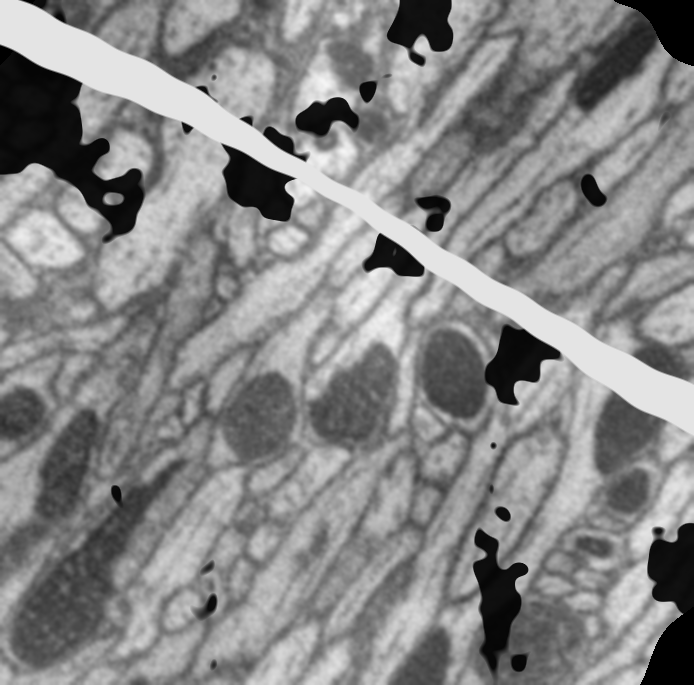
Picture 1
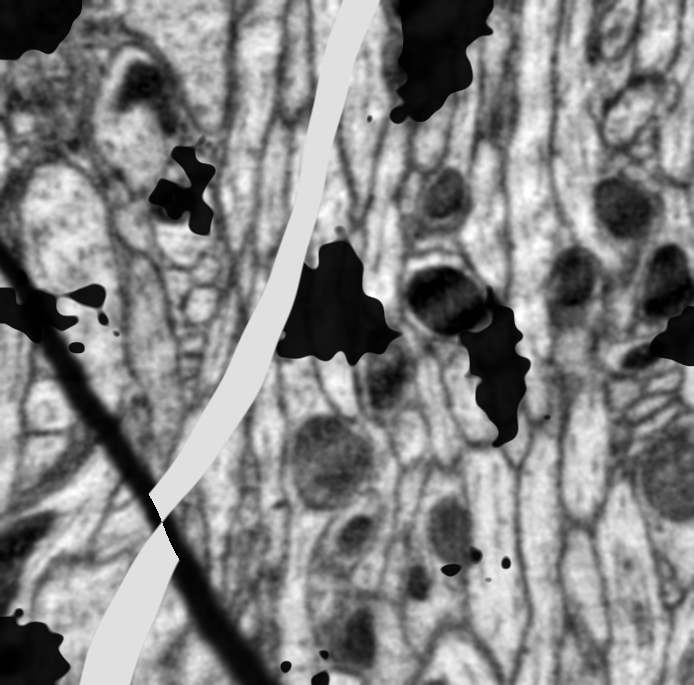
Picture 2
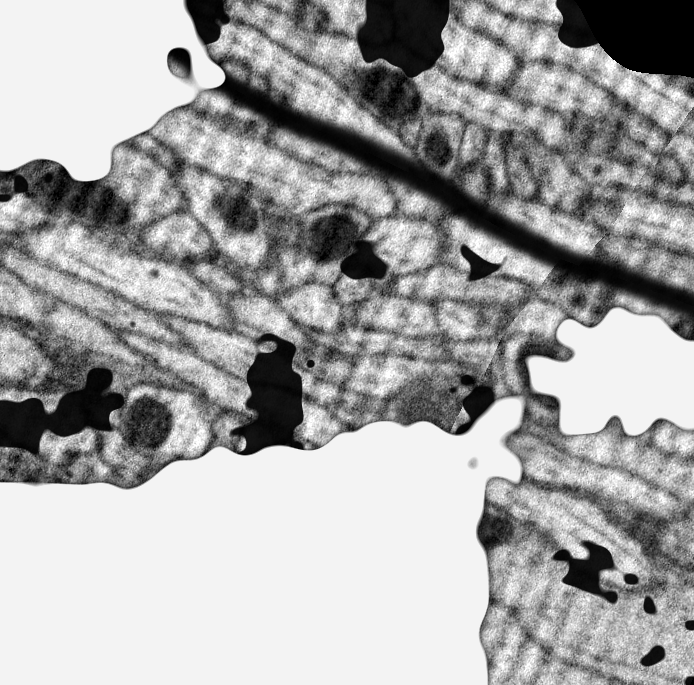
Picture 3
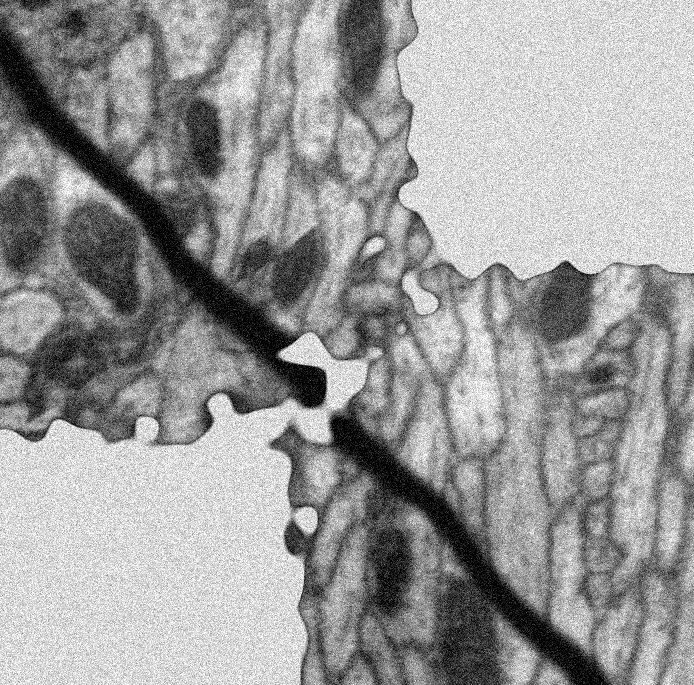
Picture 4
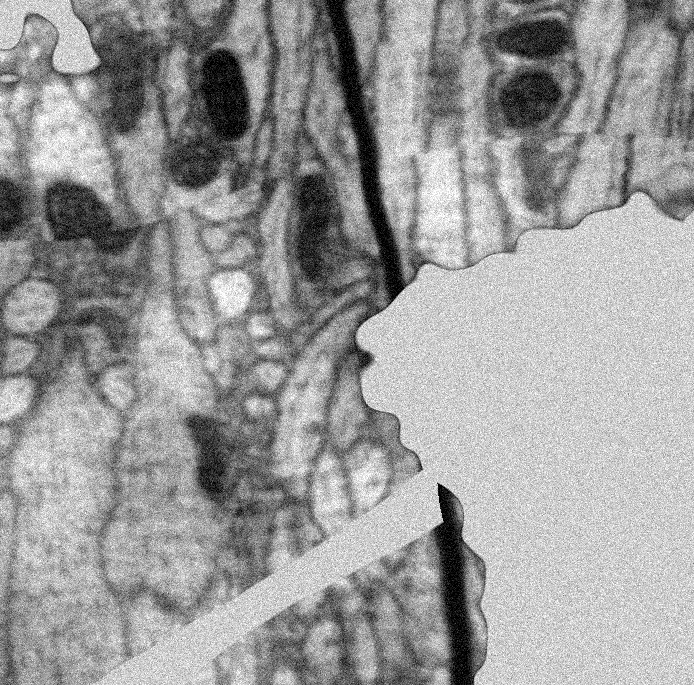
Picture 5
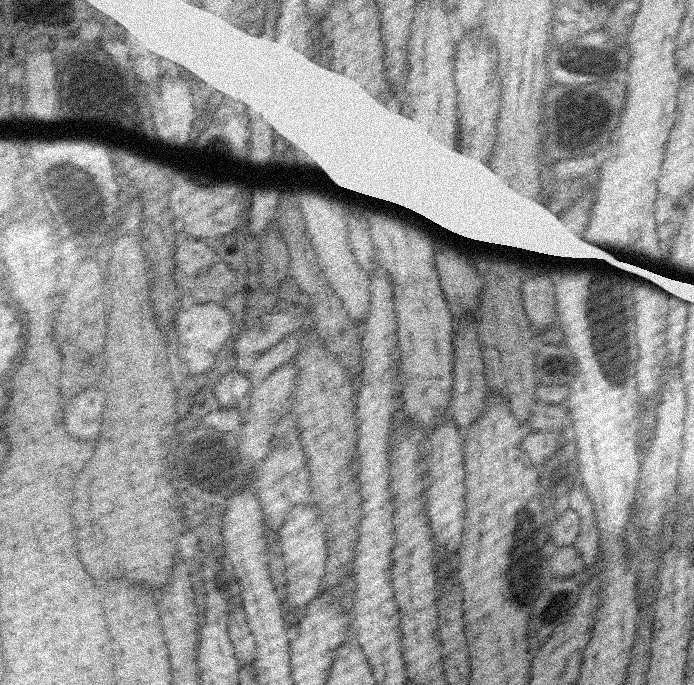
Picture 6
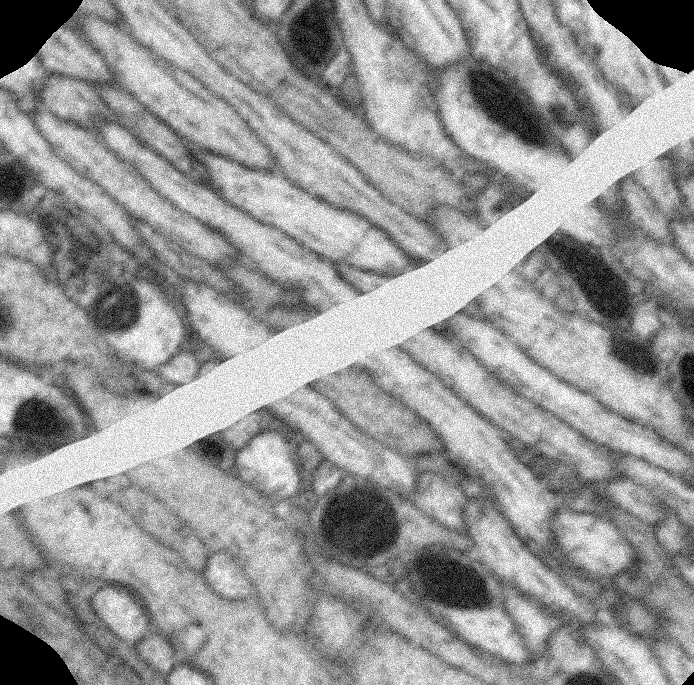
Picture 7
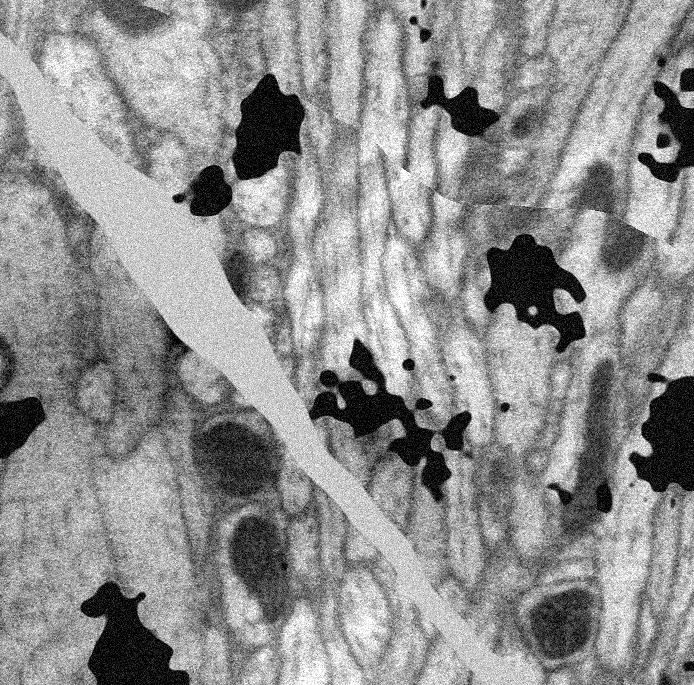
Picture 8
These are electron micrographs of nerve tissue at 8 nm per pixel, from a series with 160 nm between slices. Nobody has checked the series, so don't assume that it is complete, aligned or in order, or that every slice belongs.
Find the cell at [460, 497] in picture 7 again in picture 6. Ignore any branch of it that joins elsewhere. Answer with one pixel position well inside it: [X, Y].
[283, 486]

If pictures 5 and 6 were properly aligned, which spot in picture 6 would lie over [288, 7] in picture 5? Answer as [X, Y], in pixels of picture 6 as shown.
[317, 21]

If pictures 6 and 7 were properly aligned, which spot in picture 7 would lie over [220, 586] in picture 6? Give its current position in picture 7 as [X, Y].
[455, 595]

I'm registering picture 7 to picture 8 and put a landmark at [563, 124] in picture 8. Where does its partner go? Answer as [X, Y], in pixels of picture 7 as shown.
[329, 37]

